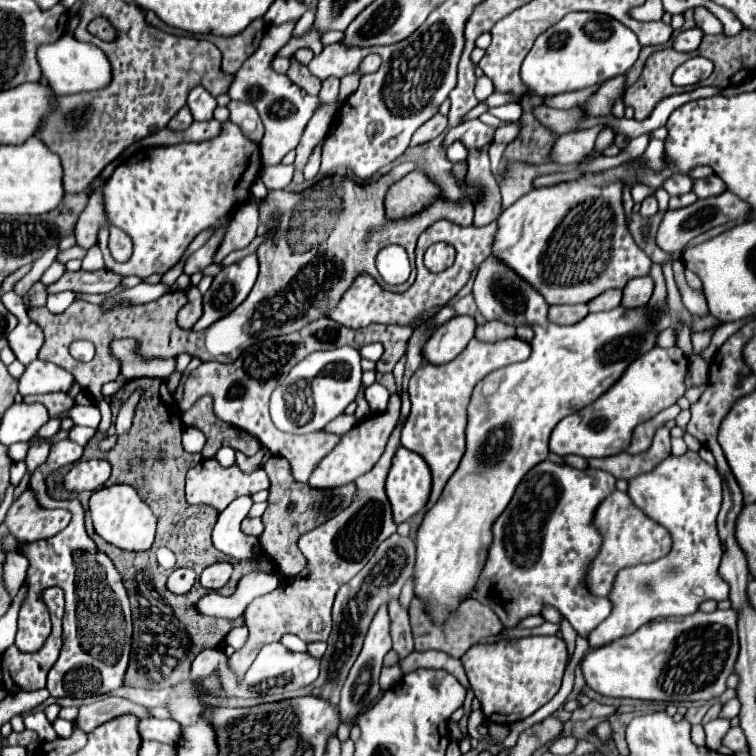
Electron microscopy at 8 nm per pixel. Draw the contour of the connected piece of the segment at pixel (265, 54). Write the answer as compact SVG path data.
M293 20L279 24L279 26L271 26L267 30L265 38L261 40L261 46L235 72L233 82L227 90L227 96L231 100L251 102L257 108L257 112L263 120L263 126L265 126L263 138L301 138L307 122L311 120L315 110L321 106L321 100L317 96L311 96L311 104L305 104L305 98L301 96L301 88L295 86L285 74L277 74L271 68L271 62L277 56L277 52L291 39L296 22Z

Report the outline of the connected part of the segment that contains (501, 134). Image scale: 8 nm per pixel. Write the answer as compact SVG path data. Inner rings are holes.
M515 122L515 124L509 124L509 126L501 126L501 128L497 128L495 130L495 142L511 142L517 134L519 134L519 130L521 130L521 122Z

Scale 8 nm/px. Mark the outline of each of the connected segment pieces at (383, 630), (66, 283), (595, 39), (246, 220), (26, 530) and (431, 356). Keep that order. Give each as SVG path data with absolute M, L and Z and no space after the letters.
M381 606L381 610L377 610L371 626L369 626L369 632L365 636L365 644L363 644L363 650L359 654L359 658L355 660L351 672L349 672L349 678L345 680L345 686L341 690L341 702L339 702L339 714L341 714L341 720L345 722L351 722L363 708L367 708L373 698L381 692L379 688L379 672L381 672L381 664L383 664L383 658L385 654L391 650L391 634L389 634L389 612L387 612L387 606Z
M107 268L97 270L97 272L65 272L55 284L47 286L47 294L57 294L57 292L87 292L87 294L109 294L115 290L119 284L121 276L109 272Z
M571 12L535 40L523 60L521 78L531 88L531 94L555 96L575 92L625 74L635 64L639 50L637 36L615 18L593 12Z
M253 202L243 204L235 212L229 228L225 230L225 236L219 242L219 248L217 248L215 256L213 256L213 264L219 264L229 252L241 250L241 248L249 246L251 240L255 238L257 226L259 226L259 210L257 210L257 204L253 204Z
M25 490L11 504L5 524L17 539L34 542L55 536L69 524L69 520L69 510L43 510L37 506L33 492Z
M453 316L449 322L433 330L421 350L421 356L427 364L447 364L465 350L473 334L475 320L471 316Z

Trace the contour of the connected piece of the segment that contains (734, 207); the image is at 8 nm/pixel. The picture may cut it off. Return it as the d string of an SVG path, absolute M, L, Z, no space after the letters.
M723 192L719 196L711 196L711 198L705 198L705 200L697 200L695 204L691 206L685 206L685 208L677 208L677 210L667 210L661 224L659 224L659 230L657 230L657 246L671 254L671 258L681 258L681 252L683 248L693 240L697 238L699 234L719 226L719 224L725 224L729 220L735 220L735 218L741 218L749 212L749 204L743 202L741 198L737 198L733 192Z

